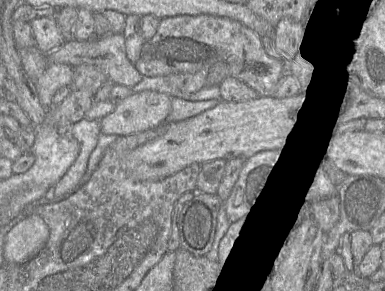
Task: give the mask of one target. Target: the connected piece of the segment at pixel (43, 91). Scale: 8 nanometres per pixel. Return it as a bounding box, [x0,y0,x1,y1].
[35,63,73,109]

